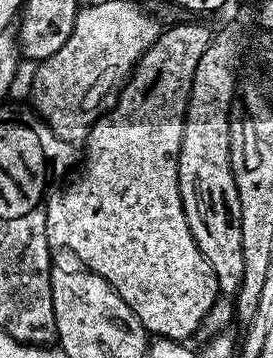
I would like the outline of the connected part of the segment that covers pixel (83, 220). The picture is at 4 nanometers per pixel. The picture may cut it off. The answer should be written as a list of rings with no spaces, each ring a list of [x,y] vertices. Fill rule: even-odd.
[[[173,23],[161,31],[160,37],[140,55],[140,60],[132,70],[132,75],[128,77],[126,83],[121,87],[115,97],[116,105],[108,113],[101,115],[96,123],[88,129],[86,139],[82,147],[82,164],[84,169],[80,172],[80,177],[73,184],[65,186],[61,192],[49,191],[46,197],[44,209],[46,210],[46,234],[48,235],[48,247],[52,250],[65,248],[68,252],[73,252],[81,260],[83,267],[94,275],[100,275],[118,293],[123,302],[142,322],[144,331],[153,337],[161,340],[175,340],[177,342],[191,341],[191,336],[199,330],[208,319],[208,311],[218,299],[218,289],[216,287],[216,275],[210,270],[202,250],[194,242],[190,234],[190,226],[186,222],[186,214],[182,206],[180,197],[180,187],[178,186],[178,158],[180,157],[180,143],[182,142],[182,130],[184,129],[184,114],[188,109],[188,95],[190,86],[194,78],[194,66],[198,66],[202,54],[206,54],[206,46],[212,41],[213,29],[208,29],[204,24],[180,24]]]

